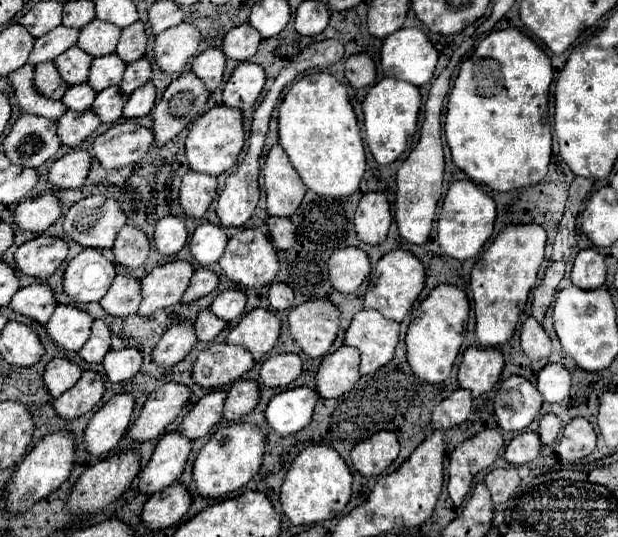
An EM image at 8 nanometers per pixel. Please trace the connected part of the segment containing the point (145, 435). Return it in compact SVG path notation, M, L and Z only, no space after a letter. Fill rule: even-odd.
M165 383L157 391L153 391L137 421L127 429L127 437L135 441L149 441L163 435L165 427L177 419L183 405L189 401L191 389L181 383Z

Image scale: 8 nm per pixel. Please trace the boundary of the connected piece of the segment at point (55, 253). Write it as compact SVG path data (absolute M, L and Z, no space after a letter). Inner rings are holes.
M39 235L17 249L17 269L27 277L45 281L65 261L67 251L69 247L61 237Z

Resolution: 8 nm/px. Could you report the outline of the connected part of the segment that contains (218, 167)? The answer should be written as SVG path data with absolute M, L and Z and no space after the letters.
M217 105L203 113L191 127L187 139L185 139L185 153L189 169L197 173L209 173L213 177L219 177L221 173L229 171L237 163L237 155L241 153L245 143L245 127L243 127L243 111L229 107L229 105Z

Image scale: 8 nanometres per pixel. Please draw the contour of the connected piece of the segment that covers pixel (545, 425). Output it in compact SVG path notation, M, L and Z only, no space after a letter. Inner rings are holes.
M543 415L541 423L539 423L539 439L541 445L553 445L553 441L557 439L561 431L561 419L557 415Z

